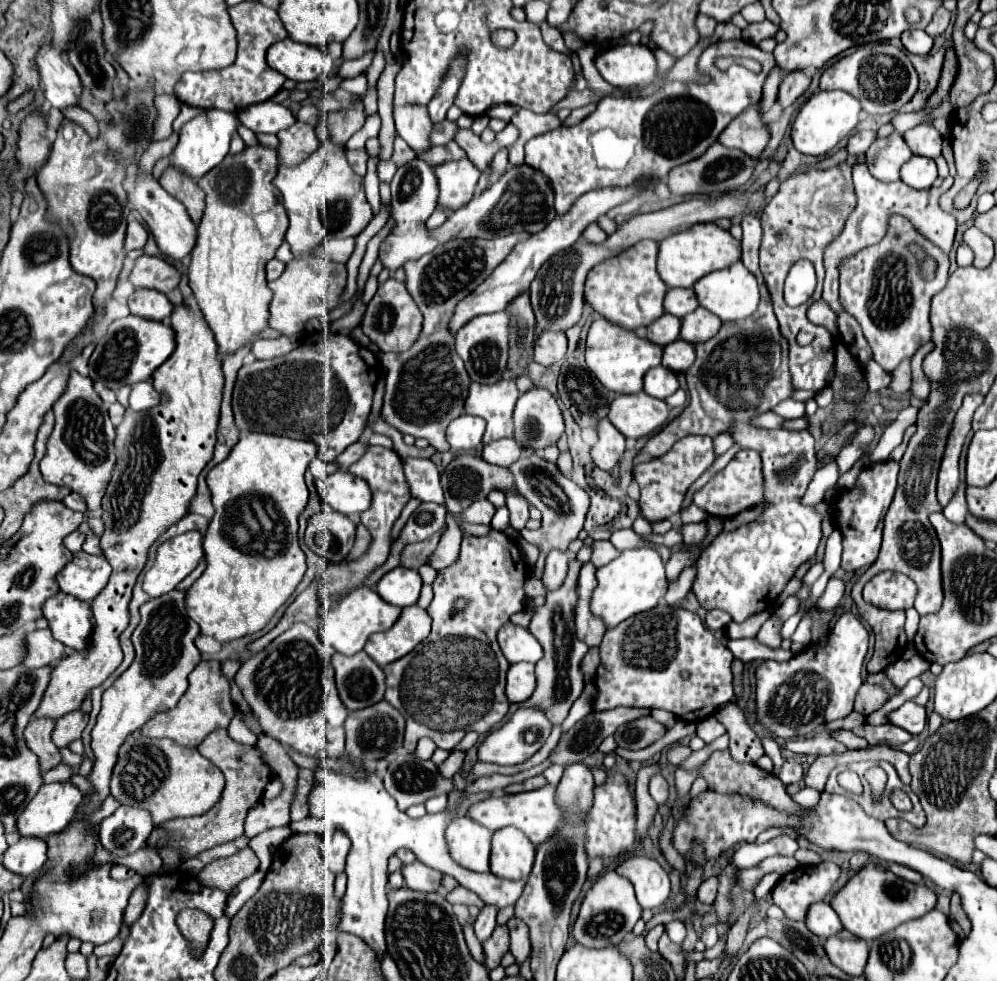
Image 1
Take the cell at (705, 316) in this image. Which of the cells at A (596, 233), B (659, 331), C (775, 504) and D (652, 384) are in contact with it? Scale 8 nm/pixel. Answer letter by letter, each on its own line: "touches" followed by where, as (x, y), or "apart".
A: apart
B: touches (680, 328)
C: touches (711, 337)
D: apart

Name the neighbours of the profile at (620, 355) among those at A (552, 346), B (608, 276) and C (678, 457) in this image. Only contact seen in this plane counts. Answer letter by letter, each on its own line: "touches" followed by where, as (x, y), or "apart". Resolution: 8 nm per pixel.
A: apart
B: touches (619, 325)
C: apart

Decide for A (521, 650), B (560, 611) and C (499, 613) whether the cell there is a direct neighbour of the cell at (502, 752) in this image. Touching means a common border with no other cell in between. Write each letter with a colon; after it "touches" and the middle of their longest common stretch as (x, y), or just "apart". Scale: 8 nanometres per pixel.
A: apart
B: touches (540, 711)
C: touches (492, 730)

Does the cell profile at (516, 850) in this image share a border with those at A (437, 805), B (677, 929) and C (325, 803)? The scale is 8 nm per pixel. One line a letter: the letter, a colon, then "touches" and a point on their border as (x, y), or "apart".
A: apart
B: apart
C: touches (506, 878)

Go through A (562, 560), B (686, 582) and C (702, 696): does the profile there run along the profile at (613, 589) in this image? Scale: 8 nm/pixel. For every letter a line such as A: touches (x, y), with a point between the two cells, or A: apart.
A: apart
B: touches (666, 591)
C: touches (635, 615)

